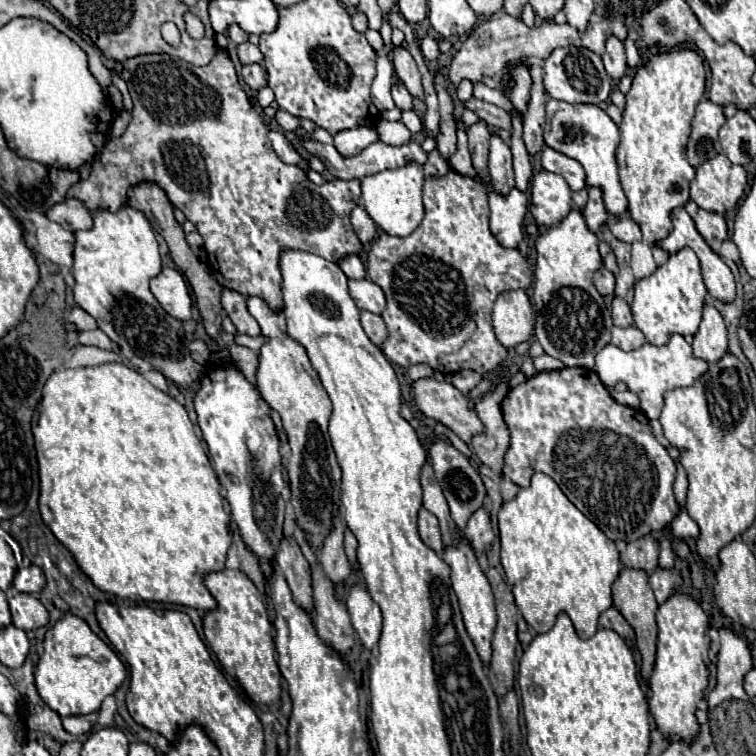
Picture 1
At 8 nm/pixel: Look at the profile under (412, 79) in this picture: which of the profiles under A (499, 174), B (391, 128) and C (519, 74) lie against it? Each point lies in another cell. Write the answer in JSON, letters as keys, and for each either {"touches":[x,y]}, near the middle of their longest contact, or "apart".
{"A":"apart","B":"apart","C":"apart"}

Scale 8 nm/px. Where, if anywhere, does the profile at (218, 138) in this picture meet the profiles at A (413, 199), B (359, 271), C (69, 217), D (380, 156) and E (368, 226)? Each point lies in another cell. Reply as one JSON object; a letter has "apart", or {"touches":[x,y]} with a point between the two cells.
{"A":{"touches":[360,190]},"B":{"touches":[348,255]},"C":{"touches":[80,201]},"D":{"touches":[348,179]},"E":{"touches":[353,228]}}

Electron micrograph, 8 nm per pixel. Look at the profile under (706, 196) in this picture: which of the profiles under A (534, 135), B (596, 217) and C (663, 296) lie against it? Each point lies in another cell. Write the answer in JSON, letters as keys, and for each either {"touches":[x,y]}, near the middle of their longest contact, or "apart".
{"A":"apart","B":"apart","C":"apart"}

